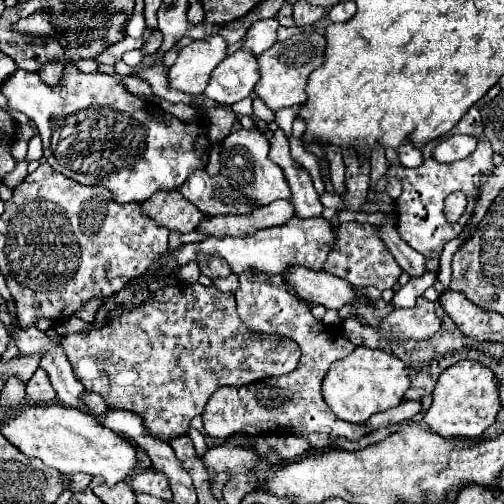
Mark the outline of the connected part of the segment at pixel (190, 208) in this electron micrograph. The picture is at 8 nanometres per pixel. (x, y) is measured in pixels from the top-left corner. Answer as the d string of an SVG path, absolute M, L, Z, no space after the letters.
M172 190L172 194L154 194L148 202L142 202L142 214L152 218L158 226L184 234L196 230L198 222L206 218L180 190Z

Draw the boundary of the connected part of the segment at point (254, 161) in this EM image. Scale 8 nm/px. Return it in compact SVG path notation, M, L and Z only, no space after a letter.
M256 126L248 130L246 128L232 130L224 138L224 146L220 152L220 166L222 166L220 172L232 182L234 188L242 190L248 198L252 198L260 206L266 206L278 198L290 200L290 190L284 178L284 172L276 162L270 160L268 152L270 152L270 142L266 140L264 132Z

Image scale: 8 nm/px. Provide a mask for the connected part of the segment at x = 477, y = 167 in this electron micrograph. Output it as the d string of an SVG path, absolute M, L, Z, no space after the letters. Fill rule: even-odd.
M496 84L492 90L488 90L488 94L476 106L472 106L472 110L468 110L468 114L464 114L464 118L458 122L458 126L454 126L448 132L448 138L454 136L454 134L470 134L470 136L474 136L478 140L478 148L466 160L458 160L458 162L452 162L452 164L440 164L440 162L436 162L432 158L432 150L434 150L436 144L440 144L444 140L444 138L440 138L438 142L430 142L424 148L424 164L422 166L418 166L418 168L392 166L388 170L388 174L386 174L386 176L396 176L402 182L402 194L396 200L398 232L400 232L402 240L406 240L408 246L412 246L414 250L418 250L426 258L438 258L440 252L442 252L442 248L444 248L444 244L462 232L466 220L470 218L470 214L474 210L474 198L480 192L480 184L482 184L480 180L482 180L482 176L492 174L492 170L494 170L494 164L492 164L494 150L488 146L488 138L484 138L482 122L480 122L480 108L493 100L498 95L498 92L500 92L500 86ZM456 190L462 190L468 196L468 206L466 206L466 212L462 214L462 218L458 222L448 224L443 212L444 198L450 192L456 192Z

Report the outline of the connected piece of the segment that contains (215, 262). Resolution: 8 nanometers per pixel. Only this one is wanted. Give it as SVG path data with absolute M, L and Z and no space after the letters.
M204 258L204 262L200 262L200 272L208 278L226 278L232 274L228 262L222 258Z

